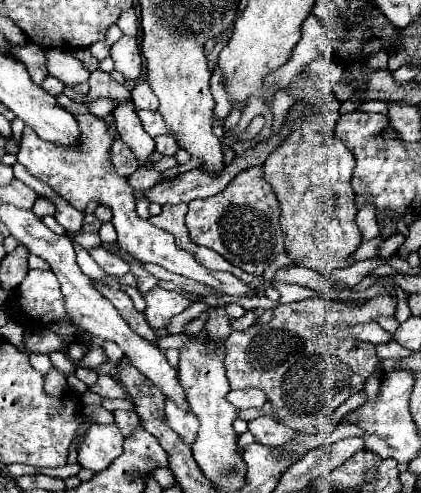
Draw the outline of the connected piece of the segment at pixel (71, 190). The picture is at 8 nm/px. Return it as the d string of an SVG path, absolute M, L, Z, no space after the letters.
M77 113L75 119L77 119L79 129L81 129L81 137L79 137L79 143L75 147L61 147L57 143L43 141L35 135L35 131L31 127L25 127L23 137L21 137L21 145L19 145L19 153L17 153L17 161L31 175L49 183L57 195L67 199L67 203L71 203L79 211L83 211L91 201L99 201L103 205L109 205L113 211L113 225L115 225L117 235L119 235L119 239L117 239L119 245L123 249L127 249L129 253L133 253L139 261L161 265L163 269L167 269L171 273L177 273L177 275L195 279L199 283L211 285L225 295L247 297L253 291L249 285L245 285L243 281L239 281L231 273L211 271L211 269L203 267L195 259L193 253L177 247L173 235L169 235L163 229L157 229L147 219L137 217L133 187L129 185L127 177L121 177L115 173L115 165L111 163L113 135L111 135L105 119L95 117L91 113Z

